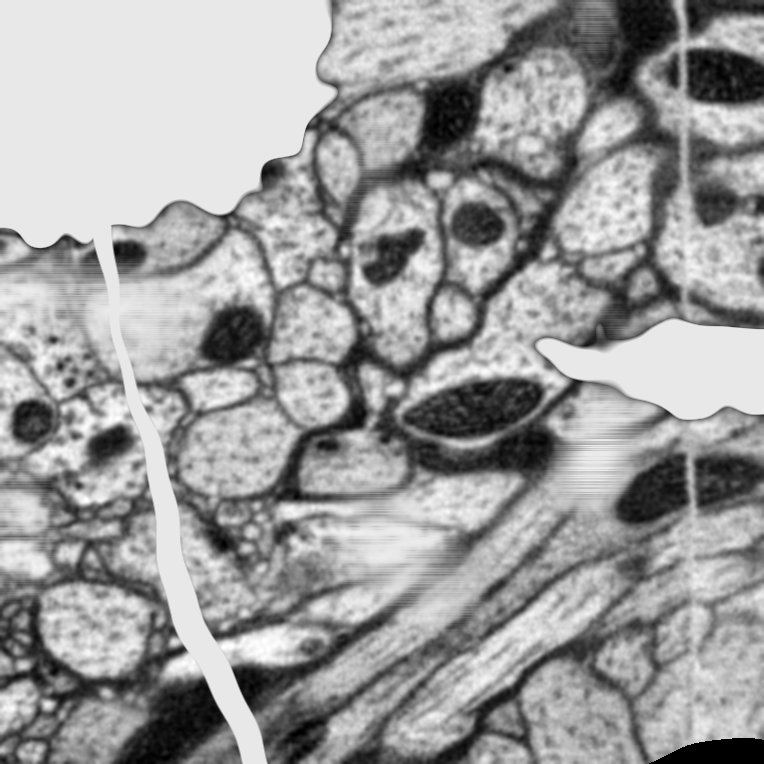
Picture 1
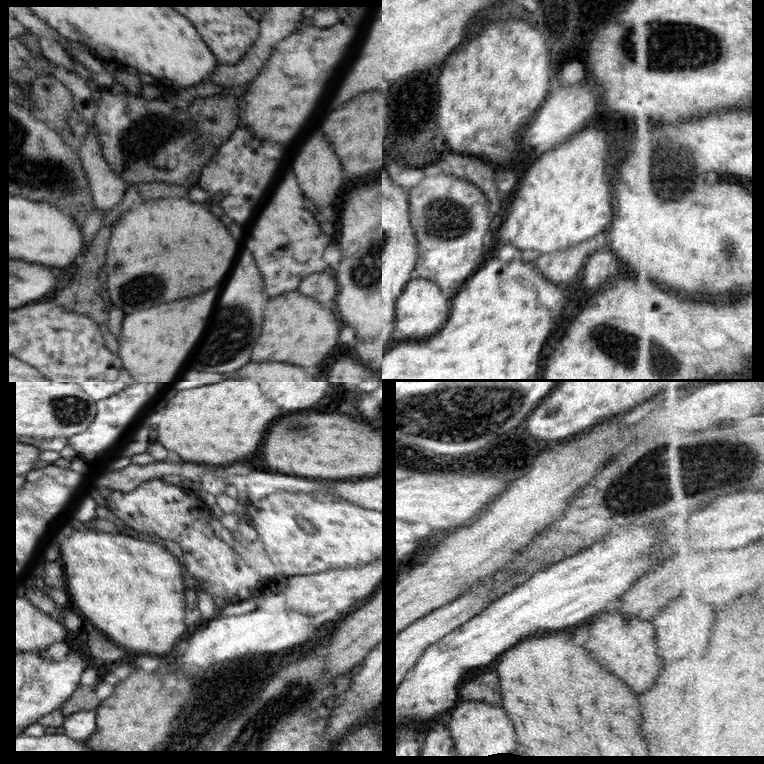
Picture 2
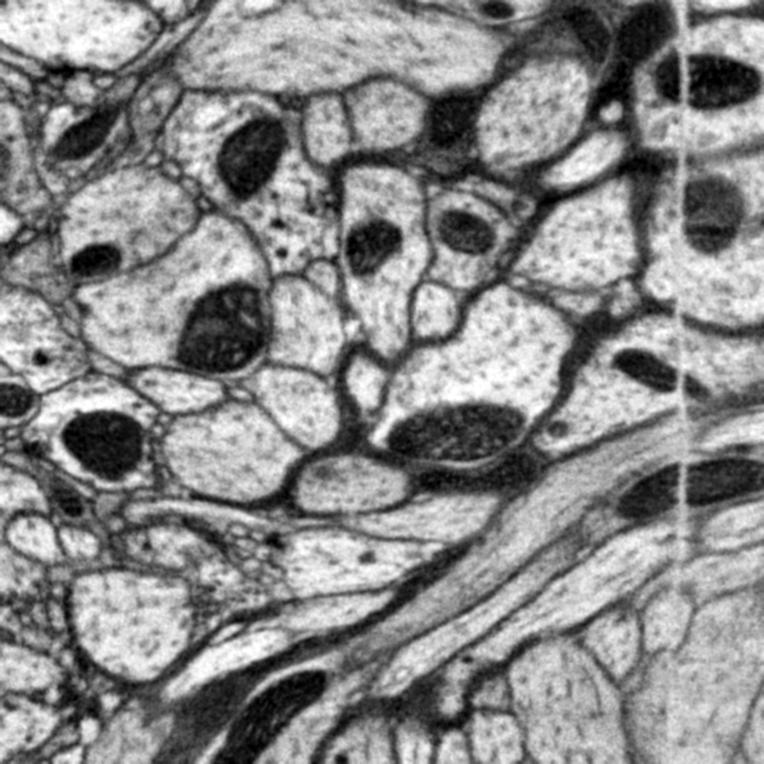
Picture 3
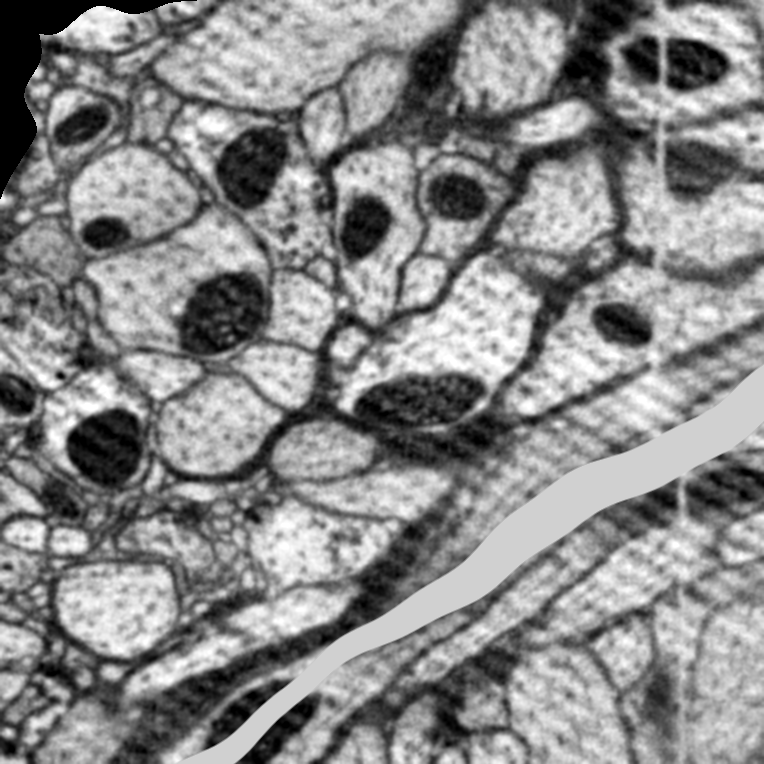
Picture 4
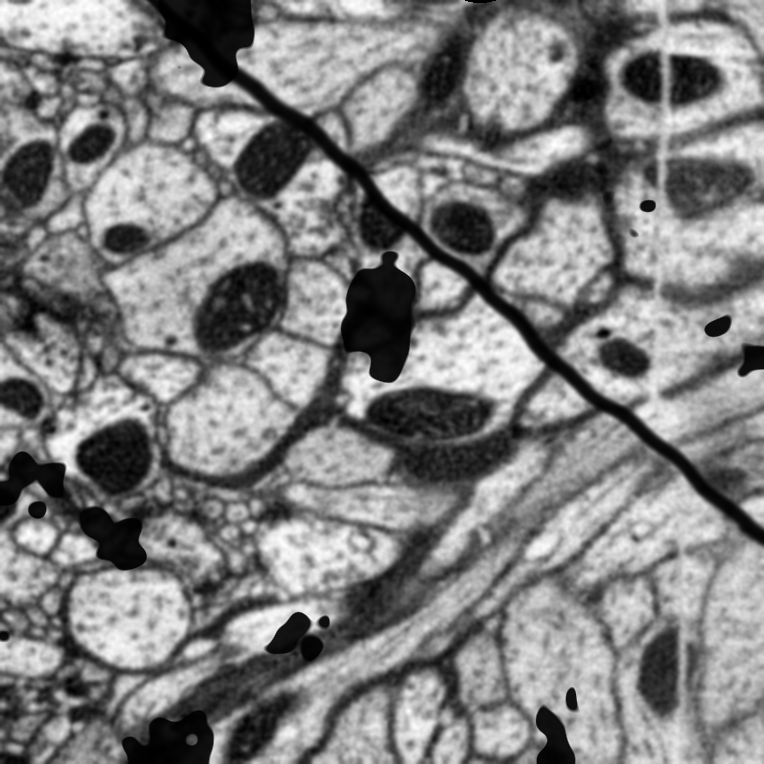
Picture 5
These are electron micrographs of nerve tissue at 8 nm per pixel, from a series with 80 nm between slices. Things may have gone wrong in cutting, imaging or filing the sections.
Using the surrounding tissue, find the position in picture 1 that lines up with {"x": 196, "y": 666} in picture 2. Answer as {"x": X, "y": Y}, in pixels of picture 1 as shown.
{"x": 154, "y": 692}

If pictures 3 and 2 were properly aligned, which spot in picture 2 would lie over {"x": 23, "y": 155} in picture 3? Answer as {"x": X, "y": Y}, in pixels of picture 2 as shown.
{"x": 73, "y": 155}

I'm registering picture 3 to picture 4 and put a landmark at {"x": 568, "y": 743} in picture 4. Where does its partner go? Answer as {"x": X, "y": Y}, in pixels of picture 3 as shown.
{"x": 564, "y": 718}

